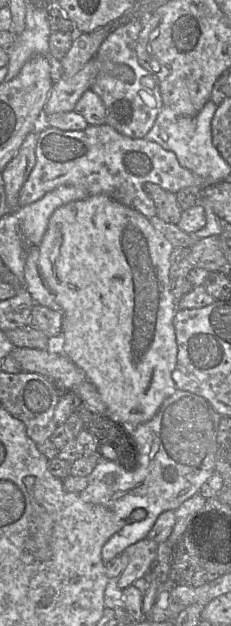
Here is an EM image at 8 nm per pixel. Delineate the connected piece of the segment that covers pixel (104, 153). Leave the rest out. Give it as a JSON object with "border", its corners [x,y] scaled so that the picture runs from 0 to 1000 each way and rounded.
{"border":[[[182,198],[156,211],[152,264],[82,307],[87,331],[156,323],[255,297],[290,296],[364,302],[385,313],[455,310],[645,350],[680,345],[680,335],[667,321],[623,304],[628,292],[680,294],[701,302],[762,310],[814,299],[883,302],[909,297],[892,288],[788,267],[745,241],[714,240],[628,220],[576,222],[537,217],[468,198],[394,200],[346,209],[277,209]]]}

